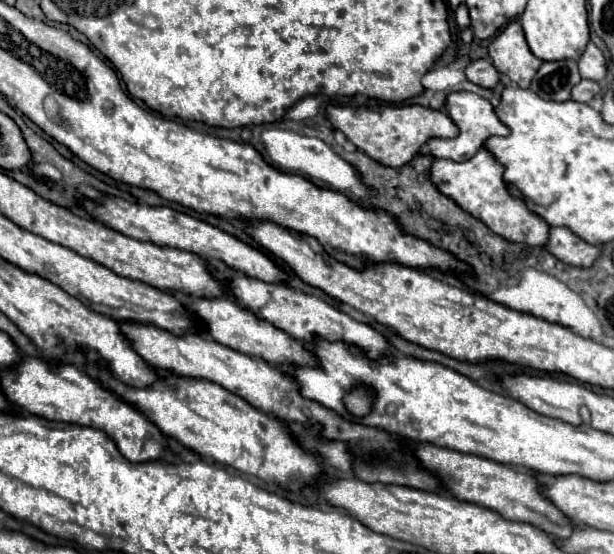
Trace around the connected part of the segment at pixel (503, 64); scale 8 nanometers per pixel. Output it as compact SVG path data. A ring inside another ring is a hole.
M511 21L489 43L489 57L499 73L507 75L513 83L517 83L523 89L529 87L533 75L543 63L541 59L531 55L523 29L517 21Z

